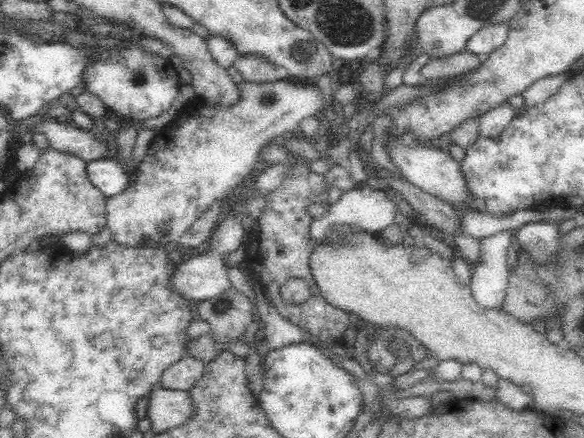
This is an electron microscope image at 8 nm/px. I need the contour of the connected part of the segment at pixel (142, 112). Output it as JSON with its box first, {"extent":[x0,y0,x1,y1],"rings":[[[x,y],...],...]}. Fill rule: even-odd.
{"extent":[84,49,182,121],"rings":[[[127,49],[123,53],[111,53],[101,57],[93,67],[87,69],[84,82],[88,85],[87,91],[96,94],[104,102],[107,111],[131,121],[144,121],[167,112],[182,84],[169,58],[152,57],[138,49]]]}

